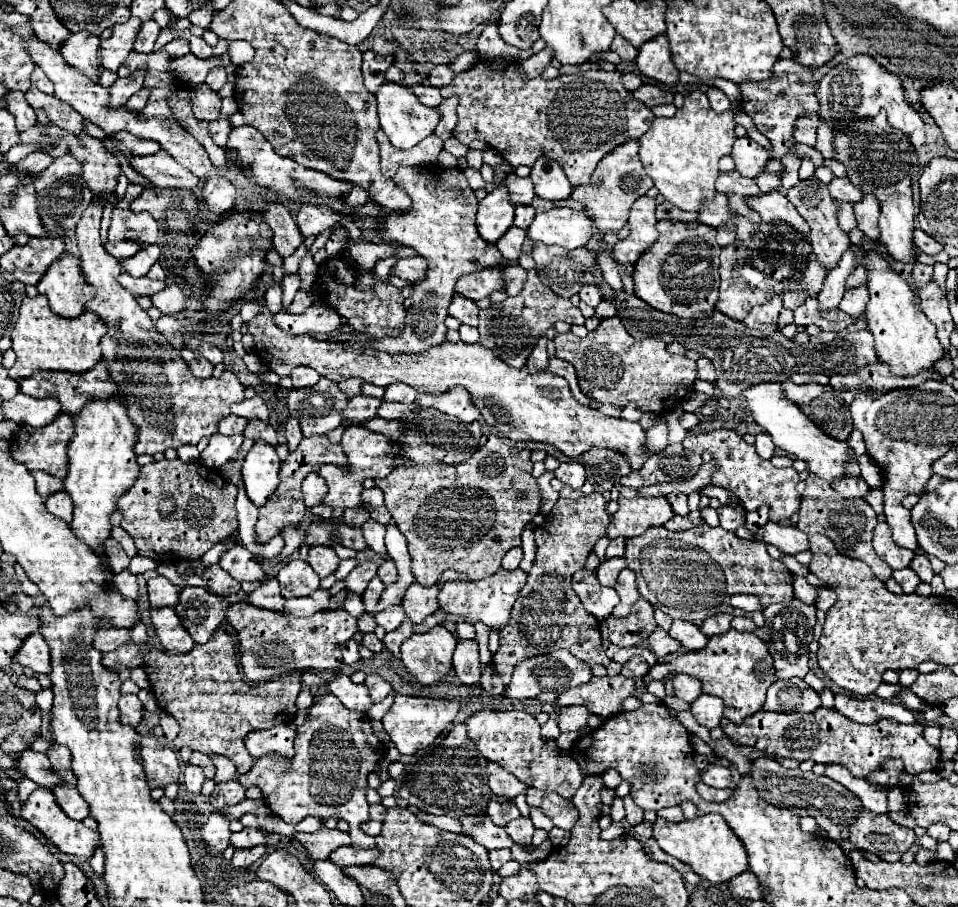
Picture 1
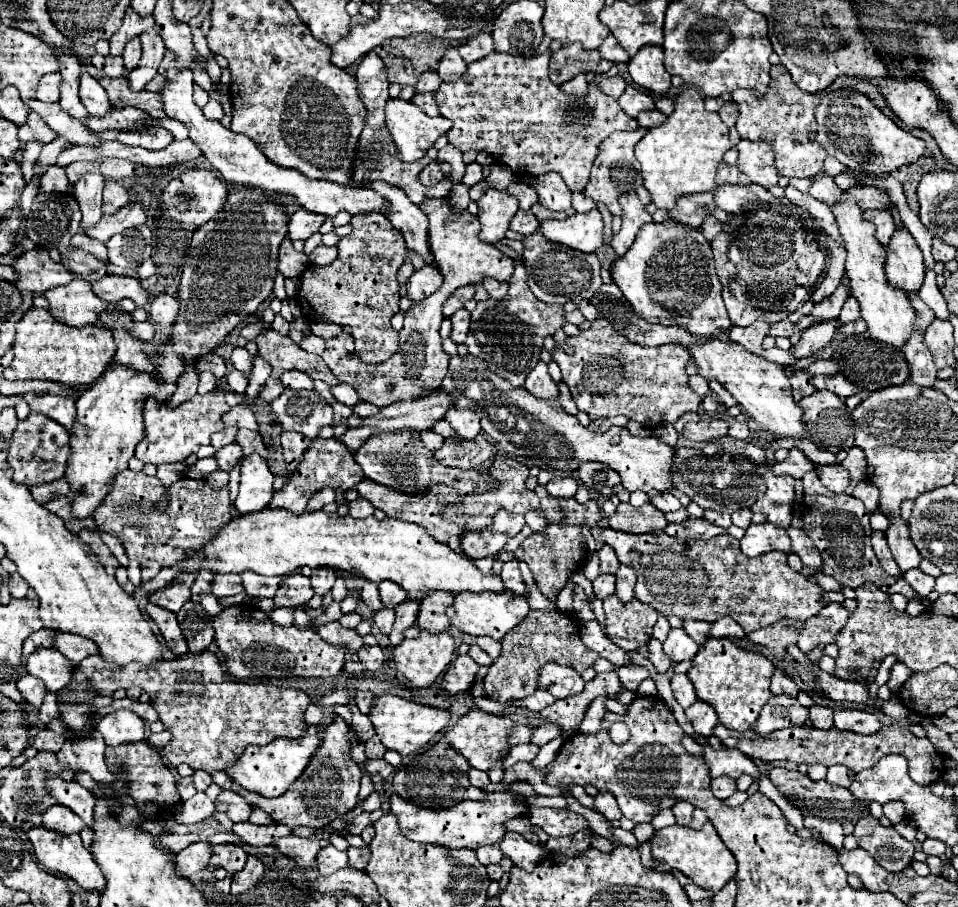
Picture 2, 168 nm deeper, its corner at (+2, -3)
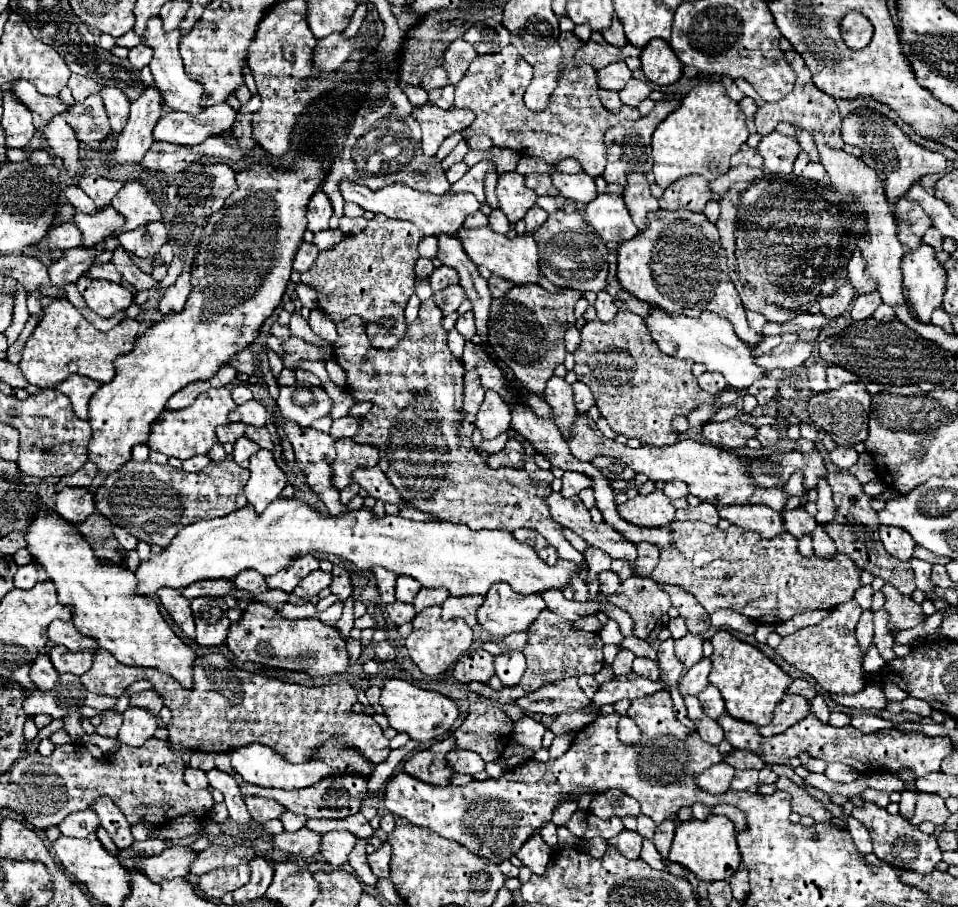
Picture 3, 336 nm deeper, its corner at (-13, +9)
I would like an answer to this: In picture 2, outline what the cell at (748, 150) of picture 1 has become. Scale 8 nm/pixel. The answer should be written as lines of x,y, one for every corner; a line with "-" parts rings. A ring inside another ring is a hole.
740,141
736,167
750,177
752,183
762,187
772,187
778,183
778,171
774,167
772,153
760,141

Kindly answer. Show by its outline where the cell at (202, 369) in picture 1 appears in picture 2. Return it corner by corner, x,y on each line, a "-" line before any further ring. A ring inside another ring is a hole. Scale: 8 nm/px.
188,367
188,371
184,371
184,375
180,375
178,387
176,387
172,399
168,401
168,405
176,407
176,405
192,399
196,395
196,389
198,389
198,371
194,367

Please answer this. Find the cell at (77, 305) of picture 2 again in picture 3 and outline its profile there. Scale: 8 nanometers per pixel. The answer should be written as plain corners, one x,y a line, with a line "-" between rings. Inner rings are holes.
81,277
77,281
77,289
87,301
87,307
95,311
99,317
113,317
119,311
125,311
133,303
133,293
123,285
105,281
105,279
87,279

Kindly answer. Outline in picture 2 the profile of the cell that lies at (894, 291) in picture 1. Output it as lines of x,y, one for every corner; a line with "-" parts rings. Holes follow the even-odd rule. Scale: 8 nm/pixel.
842,195
842,201
832,207
836,215
836,223
840,229
840,235
844,239
848,257
846,257
846,273
850,279
852,297
858,299
862,319
868,325
868,333
872,339
878,339
880,343
888,343
888,347
904,349
908,339
914,333
914,323
918,317
918,311
910,305
908,295
896,287
892,287
884,275
884,261
886,261
886,249
876,241
874,237
874,225
862,217
860,207
854,199

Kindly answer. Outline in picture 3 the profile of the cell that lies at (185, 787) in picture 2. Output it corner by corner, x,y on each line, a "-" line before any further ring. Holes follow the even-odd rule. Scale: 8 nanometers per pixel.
187,767
183,779
185,779
185,783
187,783
191,789
209,789
209,783
207,783
205,773
199,771
199,769
191,769
191,767

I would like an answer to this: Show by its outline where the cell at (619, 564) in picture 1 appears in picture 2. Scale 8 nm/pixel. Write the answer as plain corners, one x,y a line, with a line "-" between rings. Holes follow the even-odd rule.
602,573
602,575
598,575
592,581
592,585
594,585
594,595
598,599
604,599
604,597
614,593
614,589
616,589
616,577
612,573

